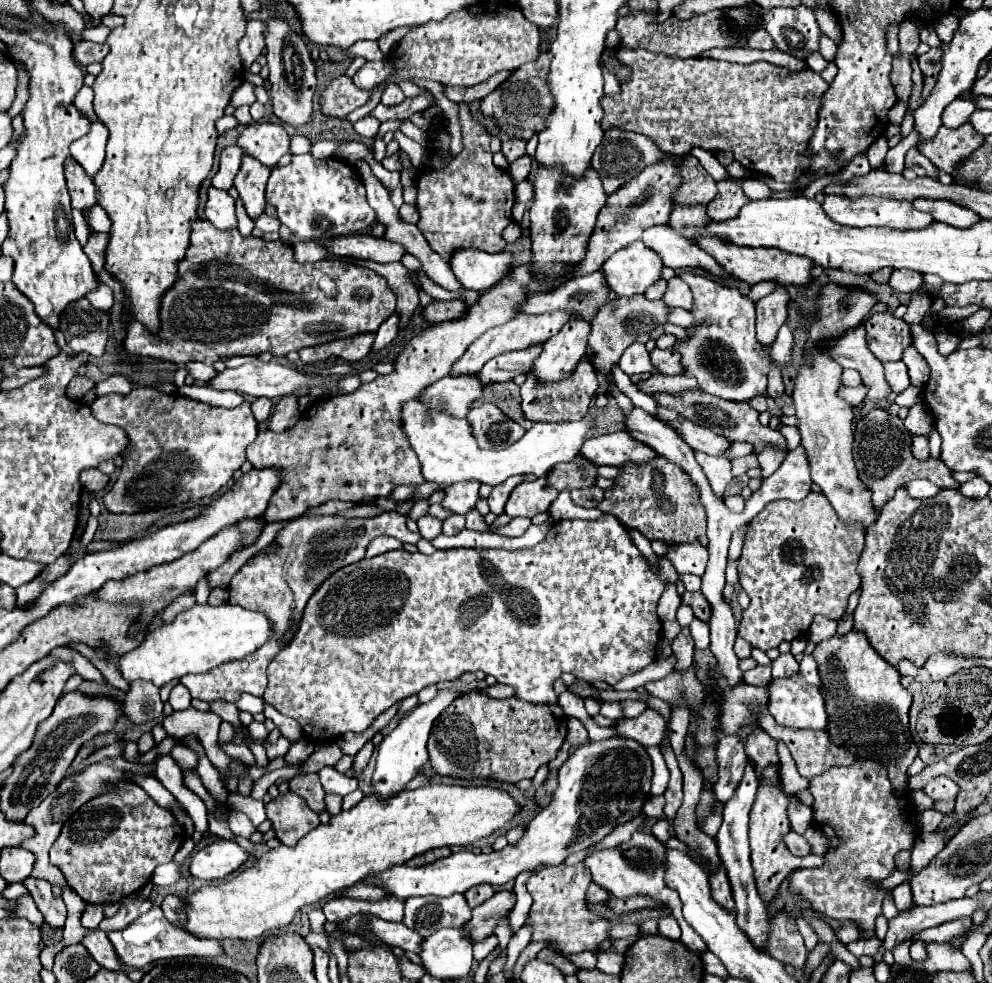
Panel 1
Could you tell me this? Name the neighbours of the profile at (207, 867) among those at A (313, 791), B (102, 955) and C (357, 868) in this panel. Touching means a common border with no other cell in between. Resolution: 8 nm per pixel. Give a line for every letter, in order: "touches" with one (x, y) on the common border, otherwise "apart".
A: apart
B: apart
C: touches (231, 872)

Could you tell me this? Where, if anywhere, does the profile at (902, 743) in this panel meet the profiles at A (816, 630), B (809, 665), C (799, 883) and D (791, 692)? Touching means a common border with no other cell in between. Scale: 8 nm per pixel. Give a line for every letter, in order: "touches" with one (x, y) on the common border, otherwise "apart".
A: touches (825, 639)
B: touches (817, 669)
C: touches (877, 762)
D: touches (824, 706)

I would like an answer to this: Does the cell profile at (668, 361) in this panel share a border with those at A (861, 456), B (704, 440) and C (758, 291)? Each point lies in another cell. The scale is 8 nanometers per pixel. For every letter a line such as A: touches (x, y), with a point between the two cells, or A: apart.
A: apart
B: apart
C: apart

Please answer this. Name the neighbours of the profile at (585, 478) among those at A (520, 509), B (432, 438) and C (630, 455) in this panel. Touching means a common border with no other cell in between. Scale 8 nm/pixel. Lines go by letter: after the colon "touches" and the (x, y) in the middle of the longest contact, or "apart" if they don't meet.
A: touches (551, 484)
B: touches (561, 462)
C: touches (588, 460)

